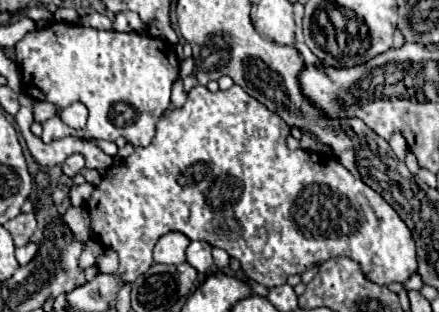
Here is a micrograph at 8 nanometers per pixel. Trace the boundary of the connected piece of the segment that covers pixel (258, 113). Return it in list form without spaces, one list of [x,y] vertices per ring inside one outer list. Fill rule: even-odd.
[[[194,86],[188,94],[188,100],[182,108],[176,110],[168,110],[162,120],[158,120],[156,124],[156,136],[152,140],[152,144],[148,148],[134,148],[134,152],[120,164],[114,164],[106,176],[102,178],[102,182],[94,188],[90,200],[86,202],[86,210],[90,214],[90,228],[92,228],[92,238],[98,238],[98,242],[106,248],[112,246],[112,250],[116,250],[116,254],[120,256],[120,270],[118,276],[124,282],[134,282],[140,274],[144,274],[150,266],[152,266],[152,248],[158,242],[160,236],[168,234],[168,232],[182,232],[186,234],[190,240],[204,240],[210,246],[222,248],[226,250],[232,258],[240,260],[242,264],[242,272],[264,284],[266,288],[274,288],[274,286],[282,286],[286,284],[288,276],[292,274],[302,274],[306,272],[314,262],[322,264],[328,258],[334,256],[348,256],[352,260],[356,260],[362,266],[362,272],[366,274],[366,278],[370,278],[376,284],[390,284],[390,282],[400,282],[404,284],[416,270],[418,270],[418,260],[416,260],[416,244],[412,238],[412,232],[408,230],[408,226],[402,222],[402,218],[396,214],[396,210],[378,194],[374,192],[370,186],[366,186],[362,180],[354,178],[340,162],[336,162],[336,158],[326,156],[326,154],[318,154],[318,152],[306,152],[306,150],[290,150],[286,146],[286,138],[290,136],[290,126],[272,110],[268,110],[262,102],[258,102],[256,98],[252,98],[250,94],[246,94],[240,86],[232,86],[230,90],[222,92],[218,90],[216,94],[212,94],[208,88],[204,86]]]

